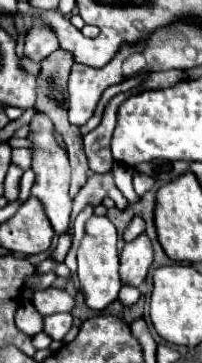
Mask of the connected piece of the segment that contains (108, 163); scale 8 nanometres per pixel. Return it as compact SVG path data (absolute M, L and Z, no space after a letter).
M137 89L115 95L109 101L109 105L107 105L107 109L103 113L101 125L83 139L85 155L87 155L87 161L89 161L89 169L93 173L101 173L103 175L103 173L111 171L111 167L113 167L113 155L109 151L109 143L111 143L111 133L113 133L113 127L115 127L115 113L117 113L119 103L125 101L129 95L135 95L135 91Z

